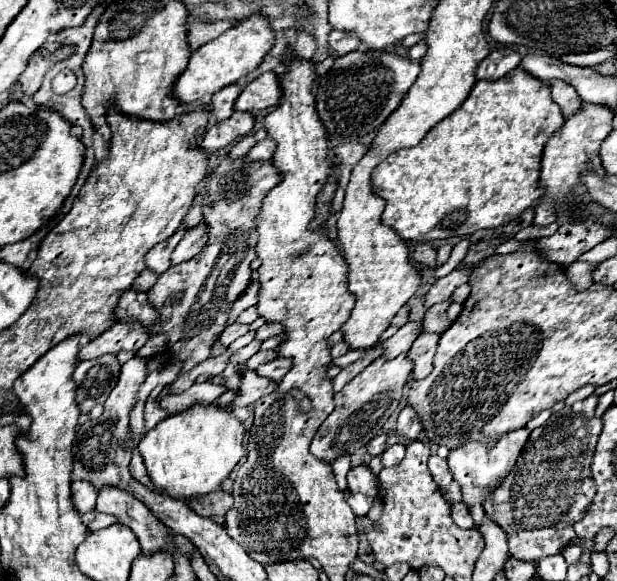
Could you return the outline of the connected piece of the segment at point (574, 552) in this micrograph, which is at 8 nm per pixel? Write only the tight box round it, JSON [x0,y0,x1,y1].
[562,544,584,564]

